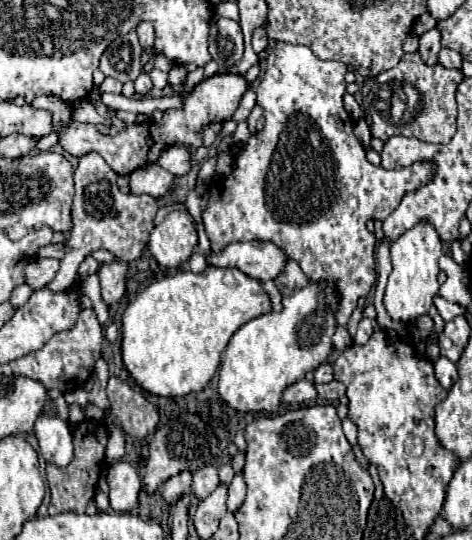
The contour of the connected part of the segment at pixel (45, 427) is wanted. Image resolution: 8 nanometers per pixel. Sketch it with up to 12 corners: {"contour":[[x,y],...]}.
{"contour":[[41,412],[35,436],[41,456],[57,466],[73,460],[69,424]]}

